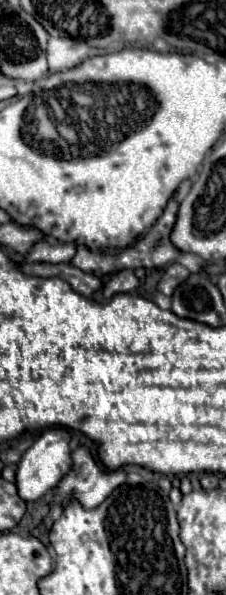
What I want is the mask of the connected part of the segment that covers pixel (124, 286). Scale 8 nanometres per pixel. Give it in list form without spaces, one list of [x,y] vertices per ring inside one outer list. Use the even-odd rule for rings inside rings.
[[[120,270],[104,285],[103,295],[108,301],[116,294],[126,294],[126,292],[134,292],[138,288],[140,280],[136,278],[134,270]]]

